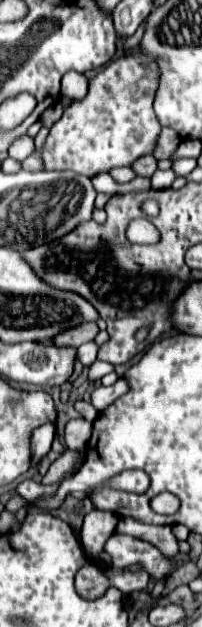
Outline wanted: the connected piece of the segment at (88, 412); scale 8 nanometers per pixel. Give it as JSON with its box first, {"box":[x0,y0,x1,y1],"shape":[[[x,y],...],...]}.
{"box":[74,401,96,421],"shape":[[[76,401],[74,403],[74,409],[84,417],[84,419],[88,419],[88,421],[94,421],[94,417],[96,417],[96,409],[92,407],[92,403],[86,403],[86,401]]]}

